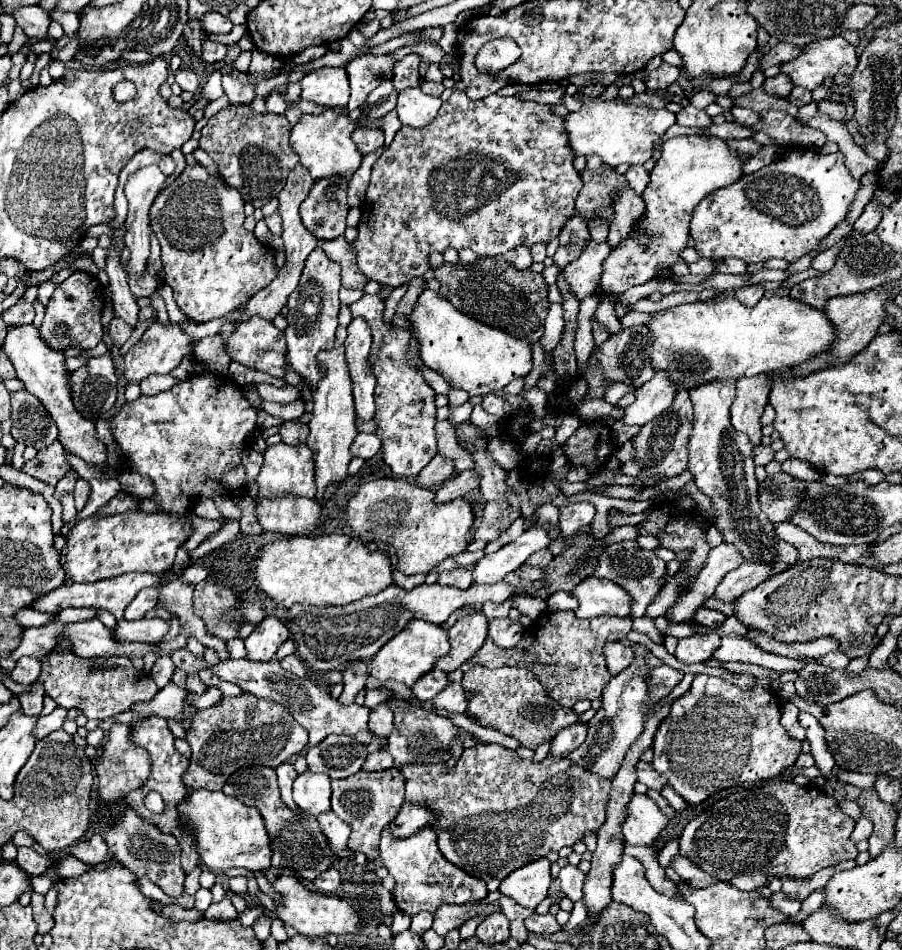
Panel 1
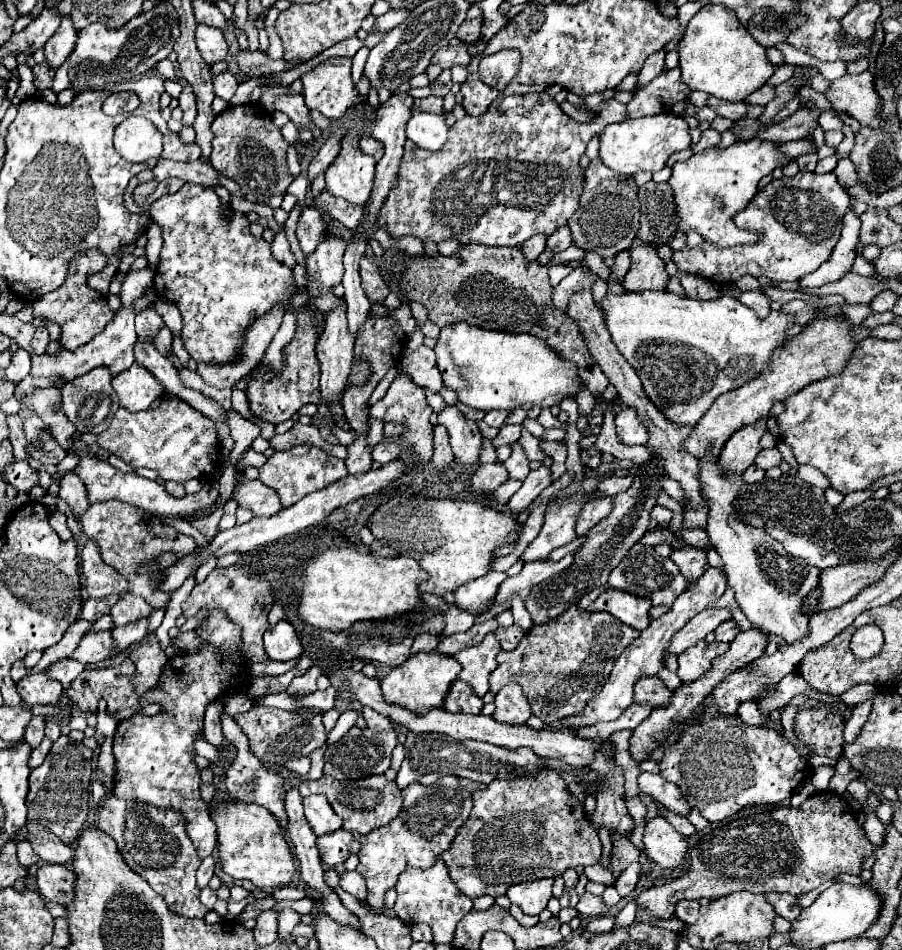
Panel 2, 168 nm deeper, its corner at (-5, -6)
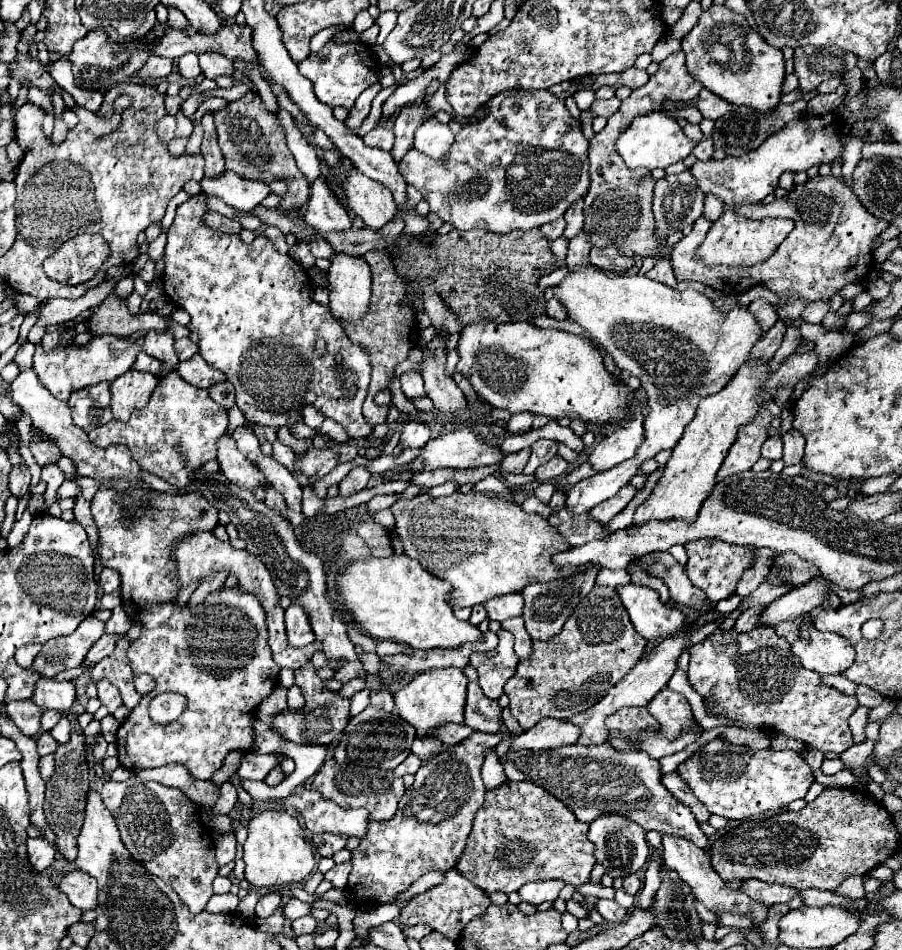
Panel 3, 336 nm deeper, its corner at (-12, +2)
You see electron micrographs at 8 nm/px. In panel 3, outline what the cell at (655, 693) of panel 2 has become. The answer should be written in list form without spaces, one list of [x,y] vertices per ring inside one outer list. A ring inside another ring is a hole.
[[[669,686],[659,690],[659,694],[647,704],[647,710],[663,726],[667,738],[677,738],[681,730],[685,730],[695,722],[691,714],[691,706],[685,700],[685,696],[673,692]]]

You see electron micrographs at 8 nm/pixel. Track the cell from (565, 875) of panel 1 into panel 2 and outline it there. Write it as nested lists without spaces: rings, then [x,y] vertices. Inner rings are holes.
[[[588,892],[580,898],[576,910],[584,918],[598,918],[598,916],[608,916],[610,914],[610,908],[604,904],[604,900],[598,898],[598,896],[592,896]]]

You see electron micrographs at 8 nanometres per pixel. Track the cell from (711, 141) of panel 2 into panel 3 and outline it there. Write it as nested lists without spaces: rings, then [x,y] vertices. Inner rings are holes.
[[[703,136],[697,146],[693,148],[693,154],[699,158],[699,160],[707,160],[713,156],[713,142],[711,142],[711,136]]]

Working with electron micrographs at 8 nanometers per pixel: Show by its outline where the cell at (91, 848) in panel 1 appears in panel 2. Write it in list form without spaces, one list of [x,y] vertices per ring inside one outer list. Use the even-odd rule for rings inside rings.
[[[28,822],[26,828],[26,838],[32,844],[32,850],[40,856],[40,860],[48,864],[66,864],[72,860],[72,848],[62,844],[60,838],[56,838],[48,828],[38,822]]]

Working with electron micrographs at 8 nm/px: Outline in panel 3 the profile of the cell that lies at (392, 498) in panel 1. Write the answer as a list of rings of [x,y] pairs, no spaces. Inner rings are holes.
[[[453,492],[445,498],[433,498],[427,494],[419,494],[411,500],[399,498],[391,512],[395,516],[395,534],[405,546],[405,554],[419,560],[425,570],[431,570],[431,574],[437,574],[443,580],[451,582],[451,606],[463,608],[463,606],[475,606],[483,604],[493,596],[509,594],[509,592],[521,592],[531,582],[547,582],[555,578],[571,576],[585,566],[569,566],[569,568],[557,568],[551,564],[551,556],[563,550],[569,550],[571,546],[557,534],[555,528],[549,526],[549,522],[539,514],[527,514],[521,506],[513,502],[505,502],[501,498],[489,498],[483,492]]]

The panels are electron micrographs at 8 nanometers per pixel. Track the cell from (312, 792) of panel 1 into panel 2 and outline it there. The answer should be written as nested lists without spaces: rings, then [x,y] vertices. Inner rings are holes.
[[[306,796],[306,798],[302,798],[302,804],[304,804],[306,820],[316,836],[342,828],[342,820],[328,806],[326,796]]]

